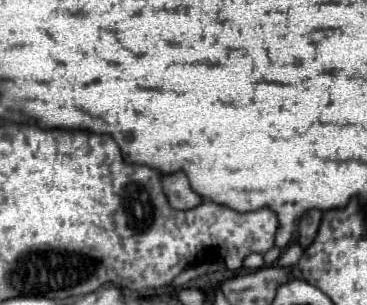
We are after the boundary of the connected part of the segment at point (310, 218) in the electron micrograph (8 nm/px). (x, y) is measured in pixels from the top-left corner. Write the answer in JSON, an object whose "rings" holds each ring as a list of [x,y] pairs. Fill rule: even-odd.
{"rings":[[[312,209],[308,213],[304,213],[304,217],[300,219],[300,225],[298,225],[298,235],[300,235],[300,245],[306,249],[312,245],[316,233],[318,233],[318,227],[320,227],[320,221],[322,221],[322,211],[318,209]]]}

